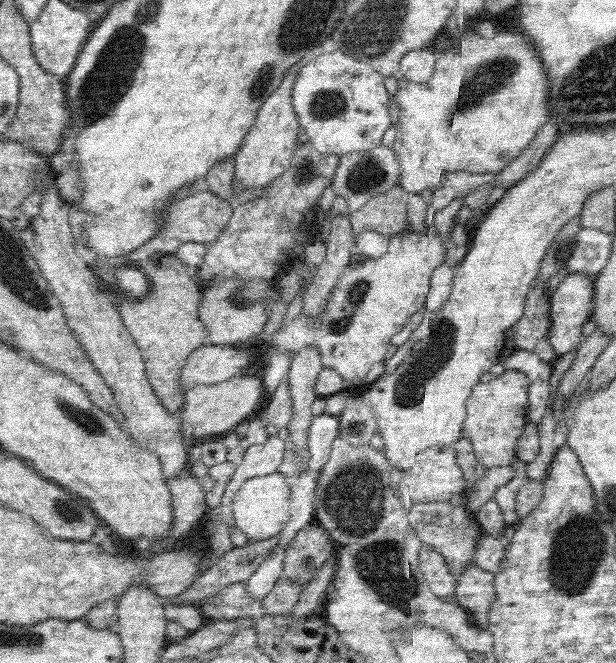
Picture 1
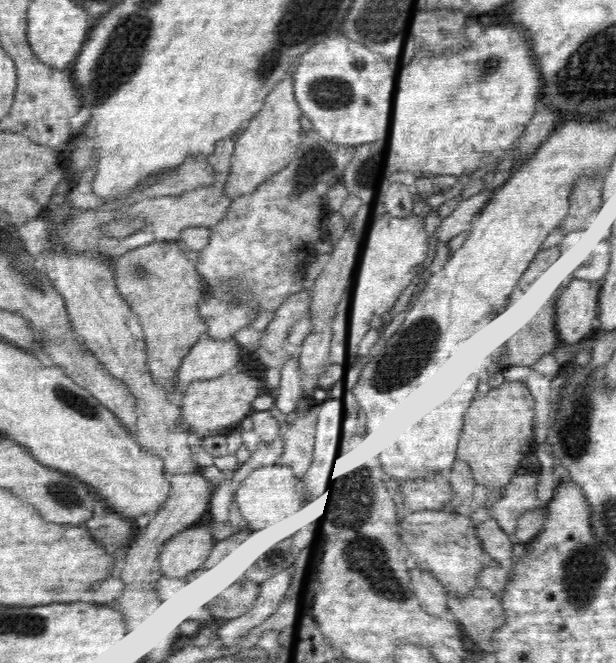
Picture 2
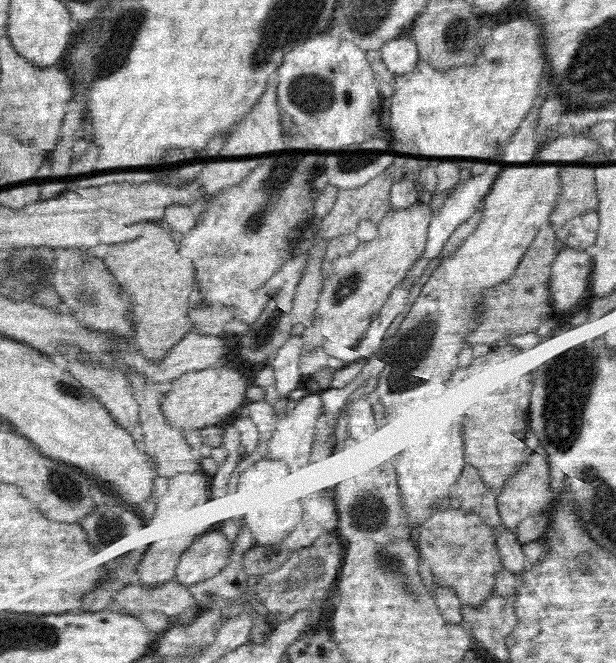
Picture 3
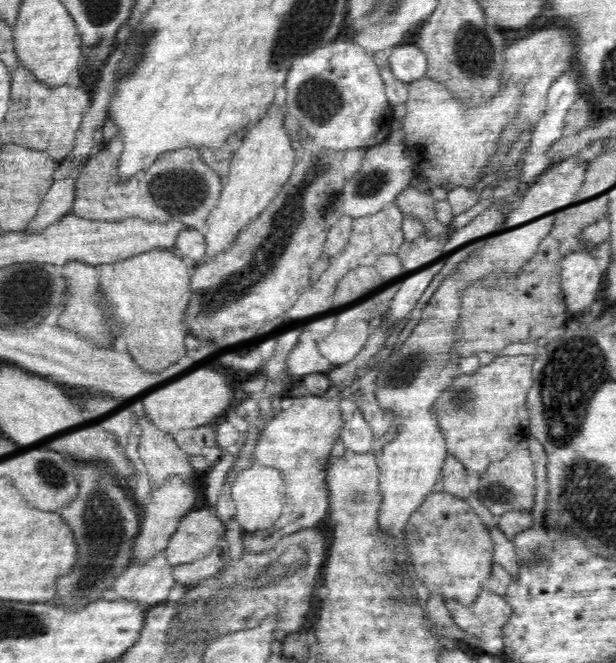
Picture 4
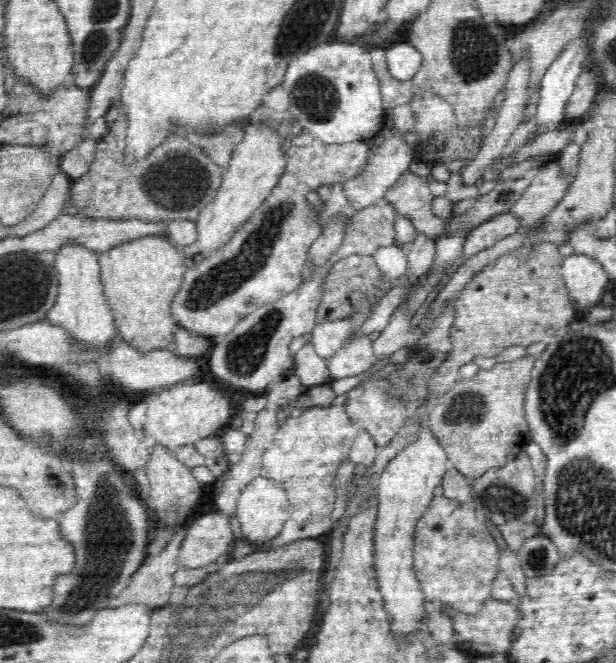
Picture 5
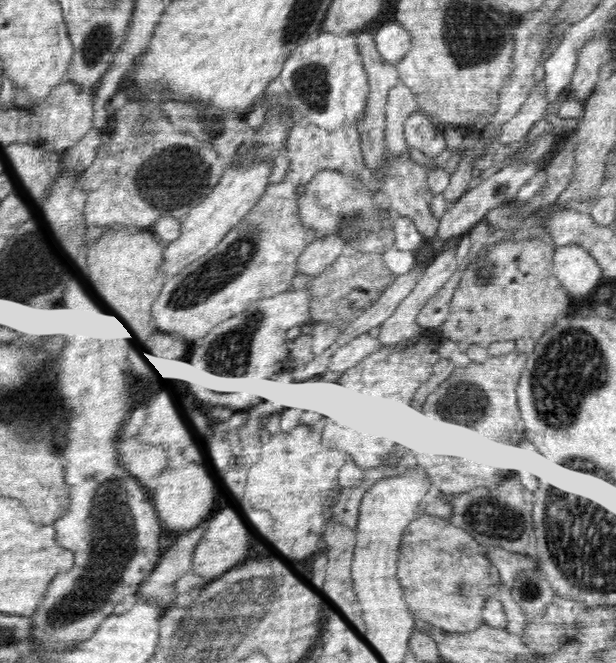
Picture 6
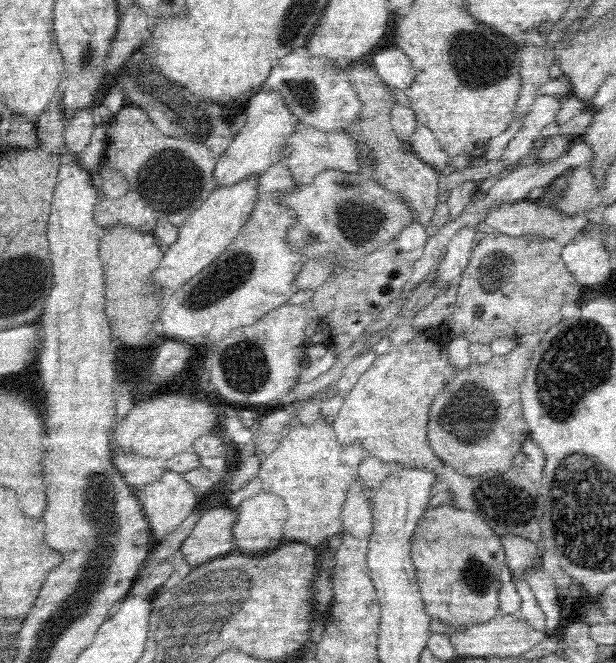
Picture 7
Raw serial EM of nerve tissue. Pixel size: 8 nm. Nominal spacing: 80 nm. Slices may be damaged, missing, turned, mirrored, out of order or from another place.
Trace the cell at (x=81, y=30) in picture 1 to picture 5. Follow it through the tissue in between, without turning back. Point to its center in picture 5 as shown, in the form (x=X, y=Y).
(x=38, y=47)

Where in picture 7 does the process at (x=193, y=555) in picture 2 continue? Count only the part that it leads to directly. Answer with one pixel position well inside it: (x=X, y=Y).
(x=212, y=538)

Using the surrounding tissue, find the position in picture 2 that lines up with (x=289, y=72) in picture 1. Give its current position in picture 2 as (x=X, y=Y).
(x=293, y=60)

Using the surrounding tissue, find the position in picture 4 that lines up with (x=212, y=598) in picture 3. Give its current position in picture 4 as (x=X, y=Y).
(x=199, y=583)

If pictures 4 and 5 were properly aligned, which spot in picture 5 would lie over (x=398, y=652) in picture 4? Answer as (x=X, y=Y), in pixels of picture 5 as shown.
(x=400, y=656)

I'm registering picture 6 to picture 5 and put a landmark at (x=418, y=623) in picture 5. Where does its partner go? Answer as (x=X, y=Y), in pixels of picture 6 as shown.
(x=401, y=633)

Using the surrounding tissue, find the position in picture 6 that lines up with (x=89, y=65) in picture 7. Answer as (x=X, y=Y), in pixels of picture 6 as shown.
(x=97, y=57)

